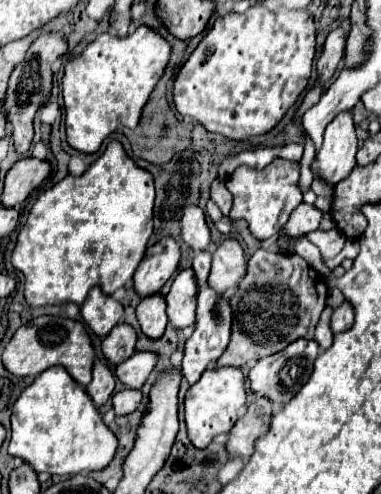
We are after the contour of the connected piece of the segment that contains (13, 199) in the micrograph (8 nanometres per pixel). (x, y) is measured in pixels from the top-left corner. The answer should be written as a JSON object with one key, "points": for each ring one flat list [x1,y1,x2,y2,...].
{"points":[[21,158,5,176,3,206,19,206,51,174,51,164,37,158]]}

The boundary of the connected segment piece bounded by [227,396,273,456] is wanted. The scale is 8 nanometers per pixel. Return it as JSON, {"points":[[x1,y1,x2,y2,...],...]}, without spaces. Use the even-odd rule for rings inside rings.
{"points":[[259,396,247,412,237,420,237,424,231,428,231,438,227,442,227,452,231,456,251,456,253,444,265,434,265,428,269,428,269,420,273,402,265,400,265,396]]}

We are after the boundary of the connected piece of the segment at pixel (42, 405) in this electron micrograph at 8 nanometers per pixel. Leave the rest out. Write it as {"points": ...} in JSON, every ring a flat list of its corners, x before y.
{"points":[[61,366,41,372,13,404,9,454,21,456,35,472,75,476,101,470,113,460,117,446,119,440,103,422,99,408]]}

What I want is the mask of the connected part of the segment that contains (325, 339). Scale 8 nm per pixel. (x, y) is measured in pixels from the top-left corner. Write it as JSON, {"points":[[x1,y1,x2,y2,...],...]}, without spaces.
{"points":[[327,306,323,310,315,328,315,340,319,342,321,348,329,348,331,342,333,342,334,334,333,330,331,330,331,314,333,314,333,308]]}

